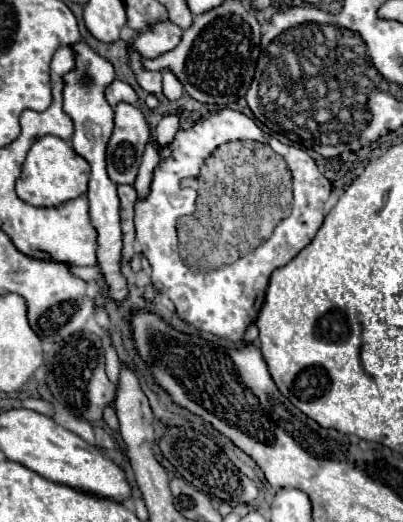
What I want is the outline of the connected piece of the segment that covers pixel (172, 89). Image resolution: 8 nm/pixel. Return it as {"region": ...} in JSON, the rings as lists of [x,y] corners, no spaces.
{"region":[[[171,70],[163,72],[163,94],[169,100],[179,100],[181,94],[183,94],[183,86],[181,86],[181,82],[177,80],[177,76]]]}

